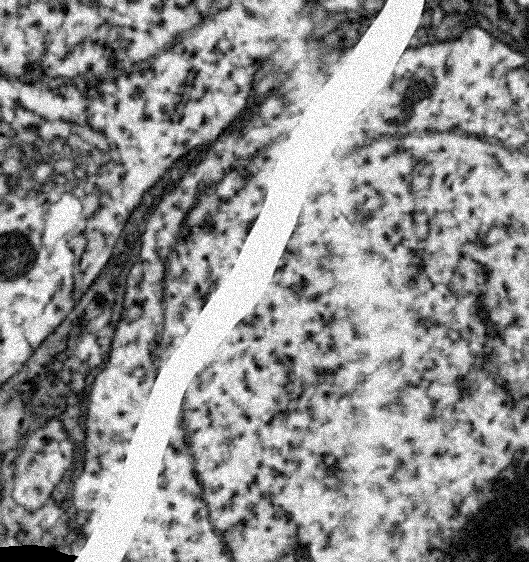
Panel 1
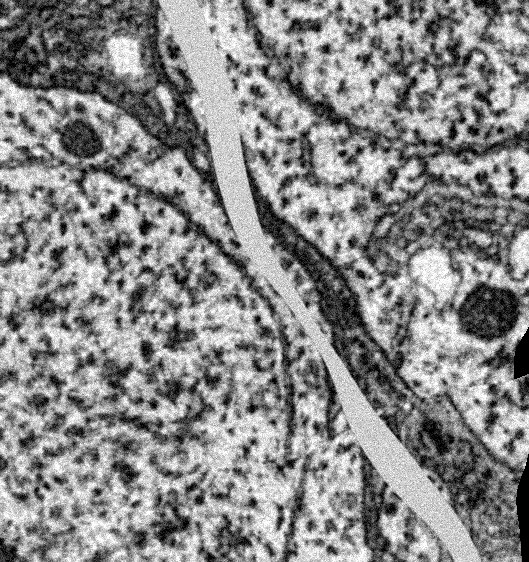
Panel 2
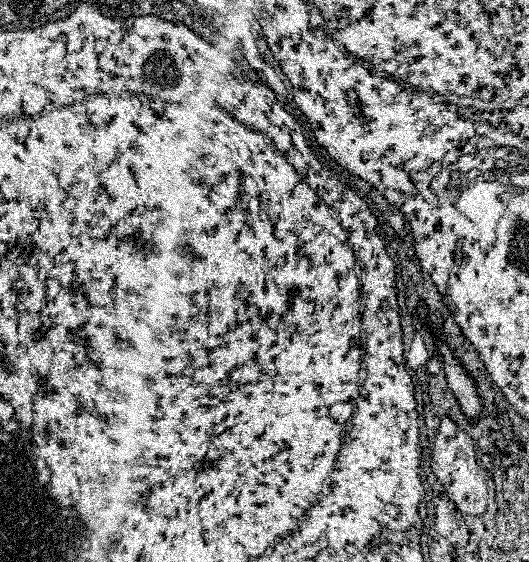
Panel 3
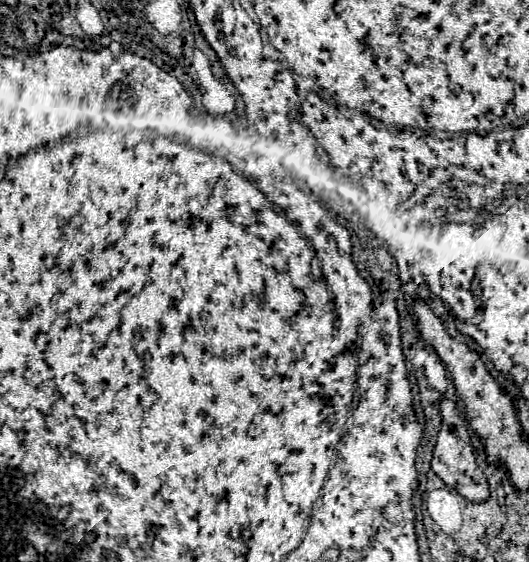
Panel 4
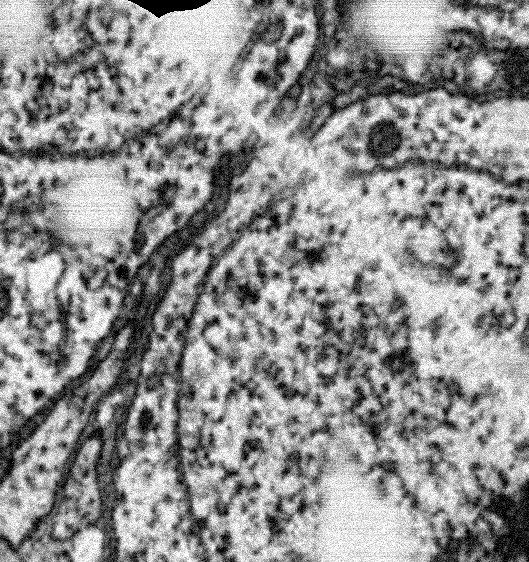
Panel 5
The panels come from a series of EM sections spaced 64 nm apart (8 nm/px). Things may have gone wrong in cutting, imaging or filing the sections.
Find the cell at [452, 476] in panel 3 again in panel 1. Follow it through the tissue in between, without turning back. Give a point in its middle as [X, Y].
[46, 455]

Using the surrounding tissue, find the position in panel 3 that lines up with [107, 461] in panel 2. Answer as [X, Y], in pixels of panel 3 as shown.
[186, 396]

